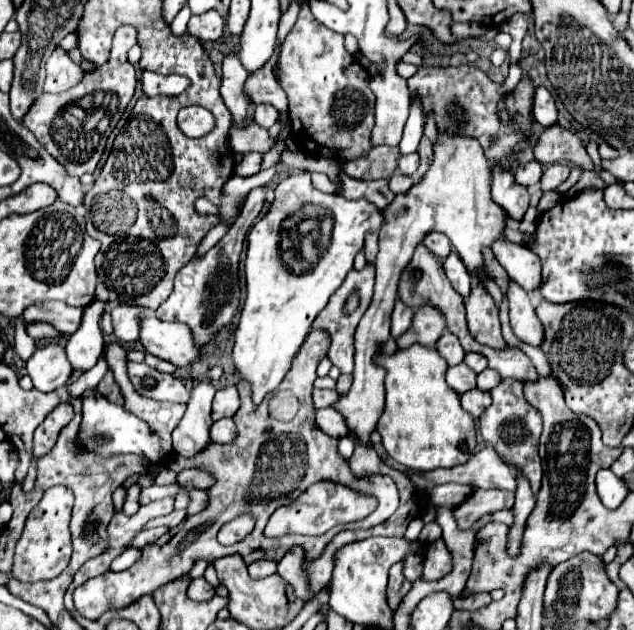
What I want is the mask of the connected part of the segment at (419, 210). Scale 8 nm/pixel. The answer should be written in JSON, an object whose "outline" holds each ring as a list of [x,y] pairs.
{"outline":[[[439,133],[435,159],[427,175],[405,195],[397,195],[397,199],[387,209],[383,209],[387,223],[379,231],[379,253],[375,259],[375,295],[371,307],[367,309],[355,331],[355,381],[347,395],[339,395],[339,399],[333,403],[333,409],[343,415],[349,437],[353,441],[371,447],[369,437],[383,413],[385,369],[375,365],[373,357],[381,353],[381,345],[389,339],[389,321],[397,299],[399,275],[411,261],[413,249],[423,241],[427,233],[439,231],[451,239],[465,267],[473,271],[477,267],[483,269],[483,245],[491,245],[497,237],[503,237],[503,223],[507,217],[491,199],[489,175],[489,161],[485,159],[479,141],[471,137],[451,137],[447,133]]]}

